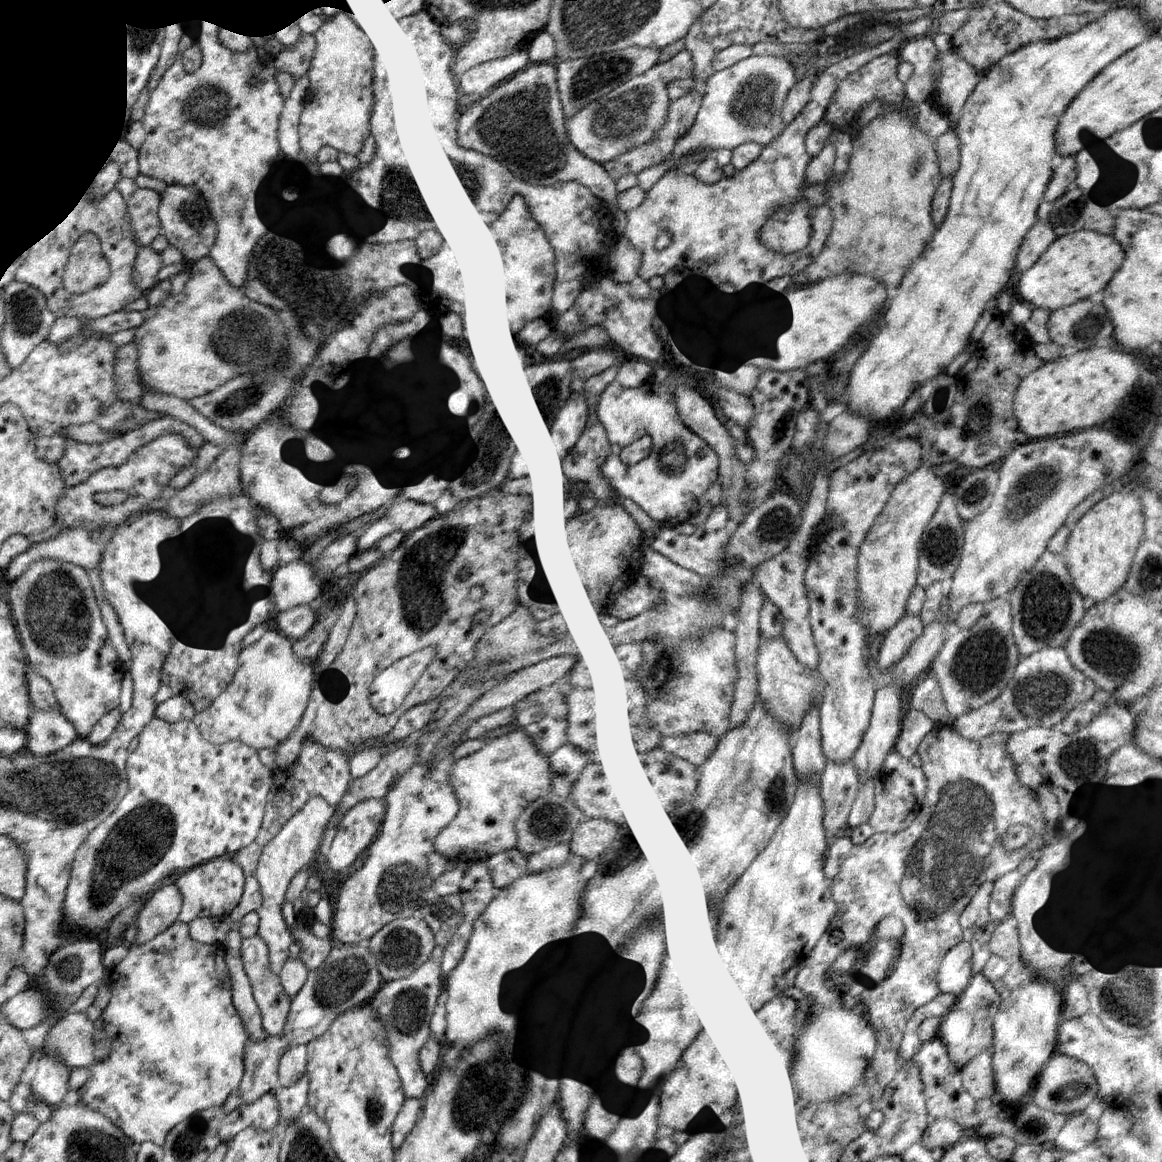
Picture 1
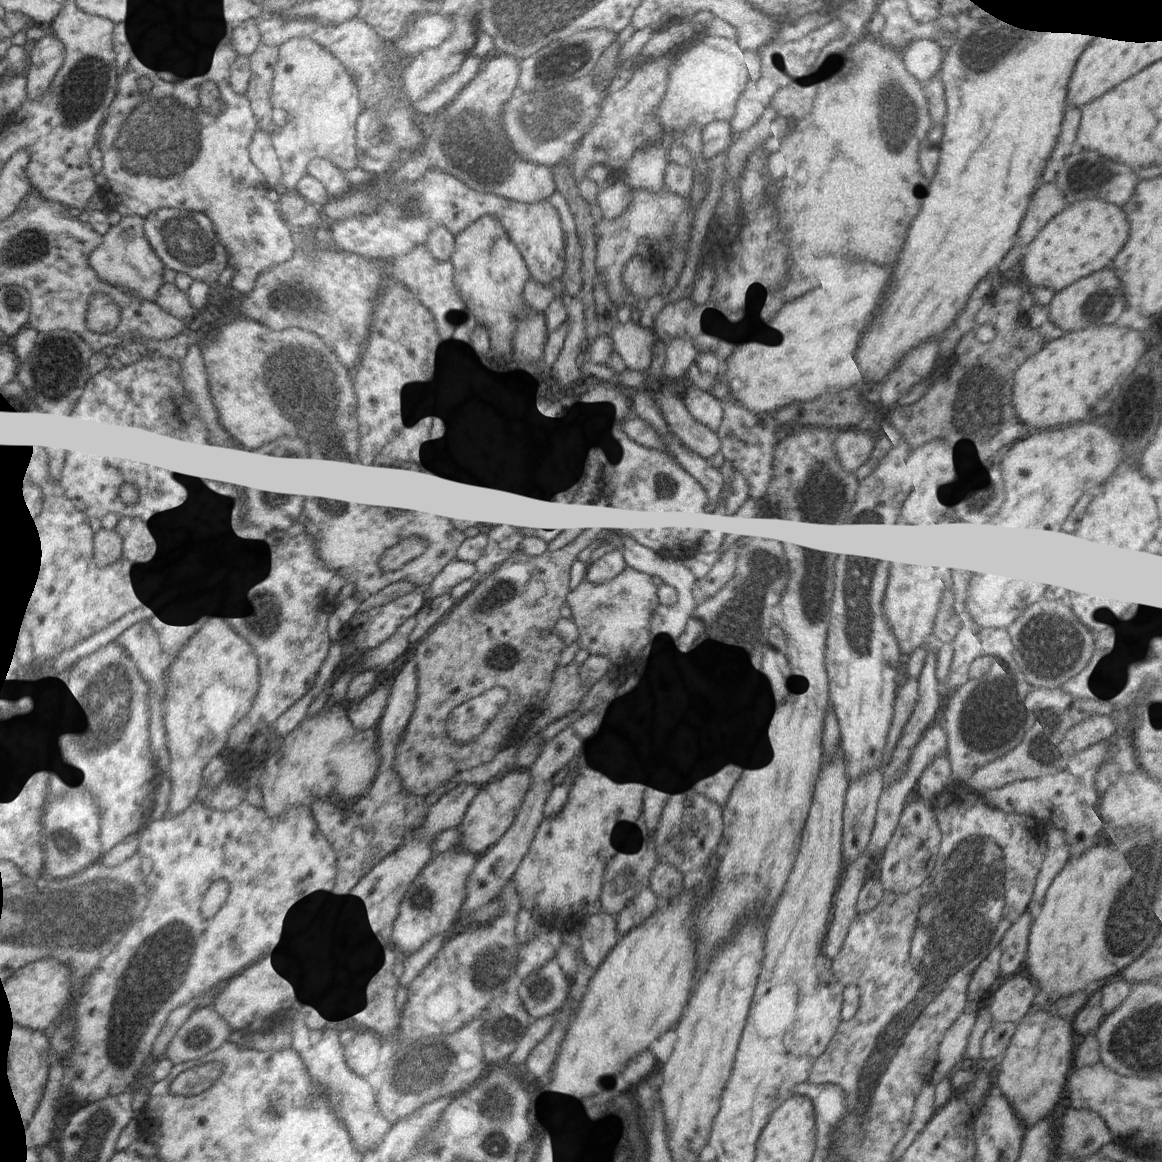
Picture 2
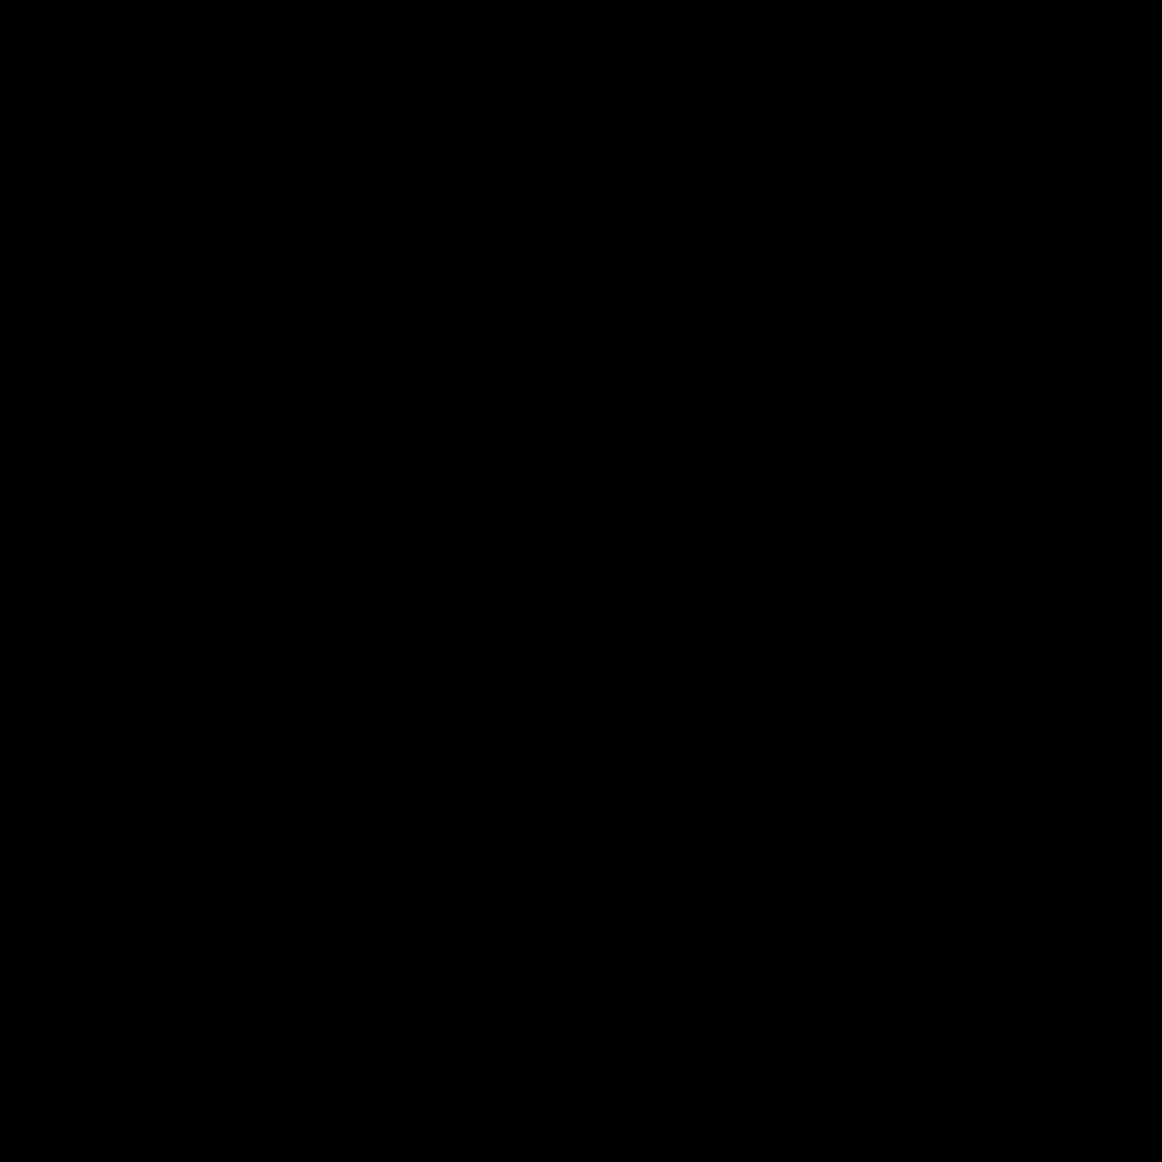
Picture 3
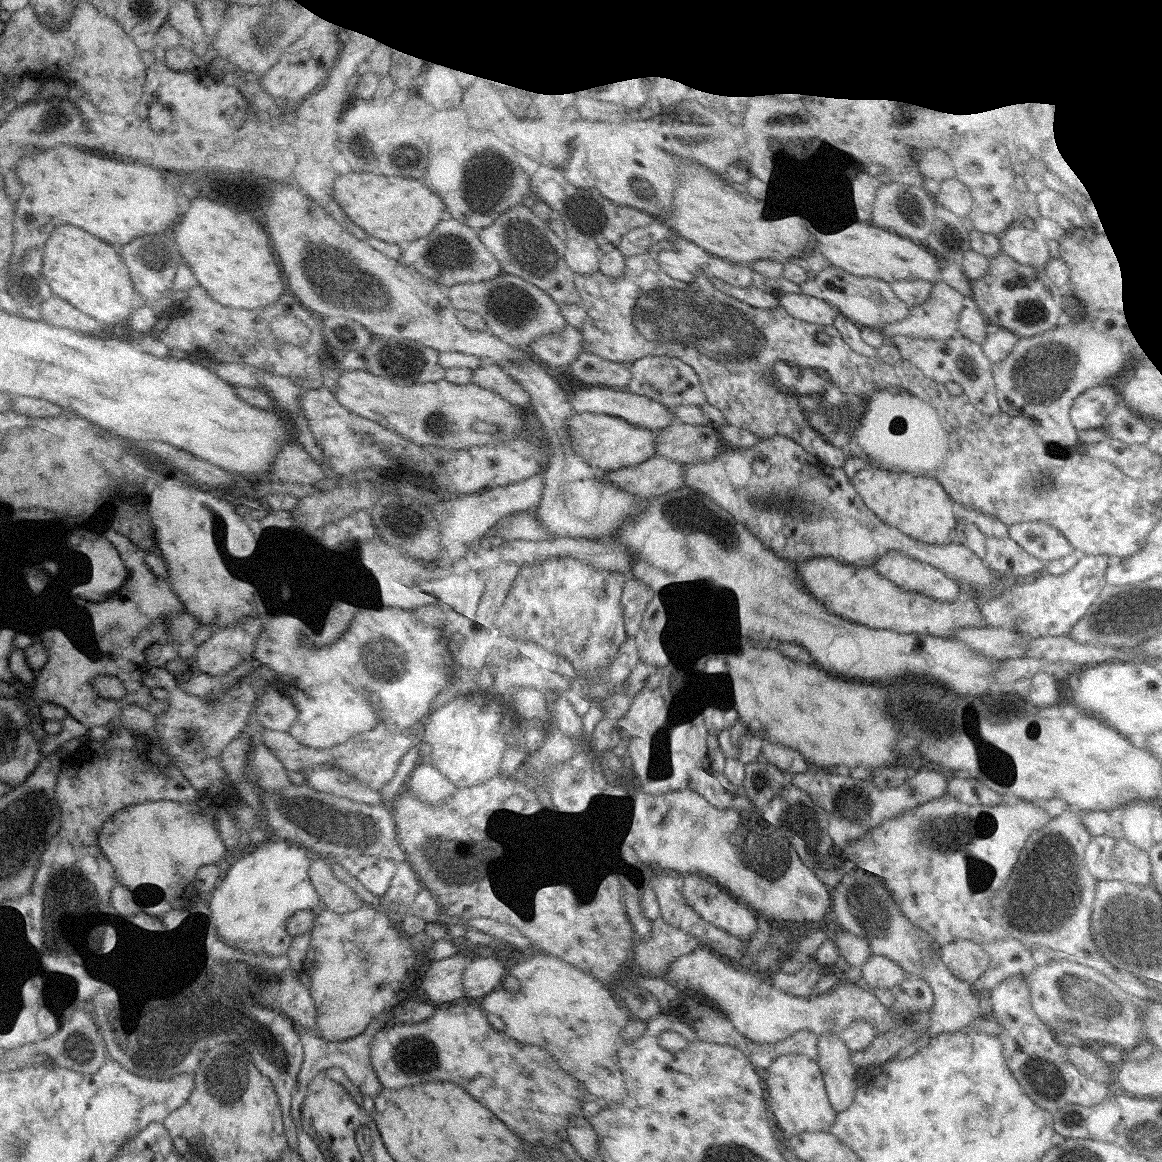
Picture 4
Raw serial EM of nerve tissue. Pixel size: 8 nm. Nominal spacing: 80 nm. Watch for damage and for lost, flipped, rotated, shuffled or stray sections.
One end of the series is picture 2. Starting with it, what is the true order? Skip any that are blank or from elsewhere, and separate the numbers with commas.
2, 1, 4

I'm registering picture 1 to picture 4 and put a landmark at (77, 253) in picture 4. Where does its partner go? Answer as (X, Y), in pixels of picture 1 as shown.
(1091, 265)

